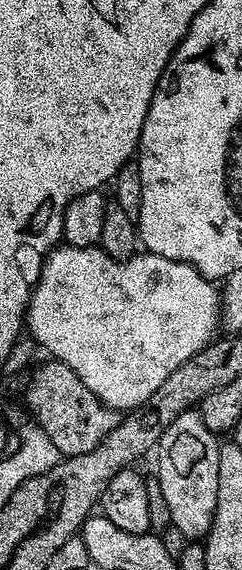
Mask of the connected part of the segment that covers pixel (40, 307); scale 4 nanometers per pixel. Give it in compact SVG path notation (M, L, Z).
M63 243L47 254L39 281L31 293L31 302L27 304L25 325L29 333L31 329L36 343L47 352L47 355L56 361L65 363L65 367L69 367L73 371L73 375L77 375L77 379L81 379L81 383L85 383L85 387L89 387L89 391L93 391L93 395L102 405L108 405L110 409L116 411L132 411L146 403L177 367L180 367L186 360L192 359L193 355L197 355L199 351L216 340L215 332L220 332L221 329L221 293L217 285L215 289L215 285L216 282L212 278L202 277L192 265L165 259L156 253L139 251L134 257L128 257L125 261L114 261L102 247L82 249L77 245Z

